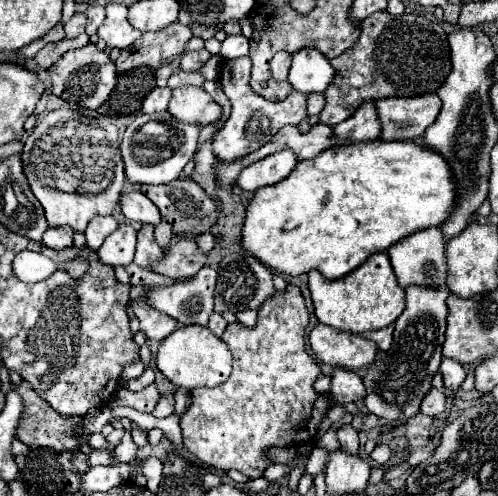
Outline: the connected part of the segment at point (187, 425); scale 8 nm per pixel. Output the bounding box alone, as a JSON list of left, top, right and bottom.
[180,284,330,478]

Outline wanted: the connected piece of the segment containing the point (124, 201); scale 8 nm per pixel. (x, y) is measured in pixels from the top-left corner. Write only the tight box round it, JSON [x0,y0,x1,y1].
[120,190,160,226]

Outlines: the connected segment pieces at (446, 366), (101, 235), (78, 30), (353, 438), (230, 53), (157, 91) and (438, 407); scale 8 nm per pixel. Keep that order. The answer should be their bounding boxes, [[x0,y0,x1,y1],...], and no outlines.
[[440,358,466,390],[84,214,118,250],[64,12,86,38],[336,424,358,454],[220,34,248,60],[142,88,170,114],[420,388,446,416]]

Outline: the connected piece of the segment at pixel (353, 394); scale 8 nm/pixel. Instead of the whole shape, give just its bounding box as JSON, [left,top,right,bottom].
[328,368,364,404]

